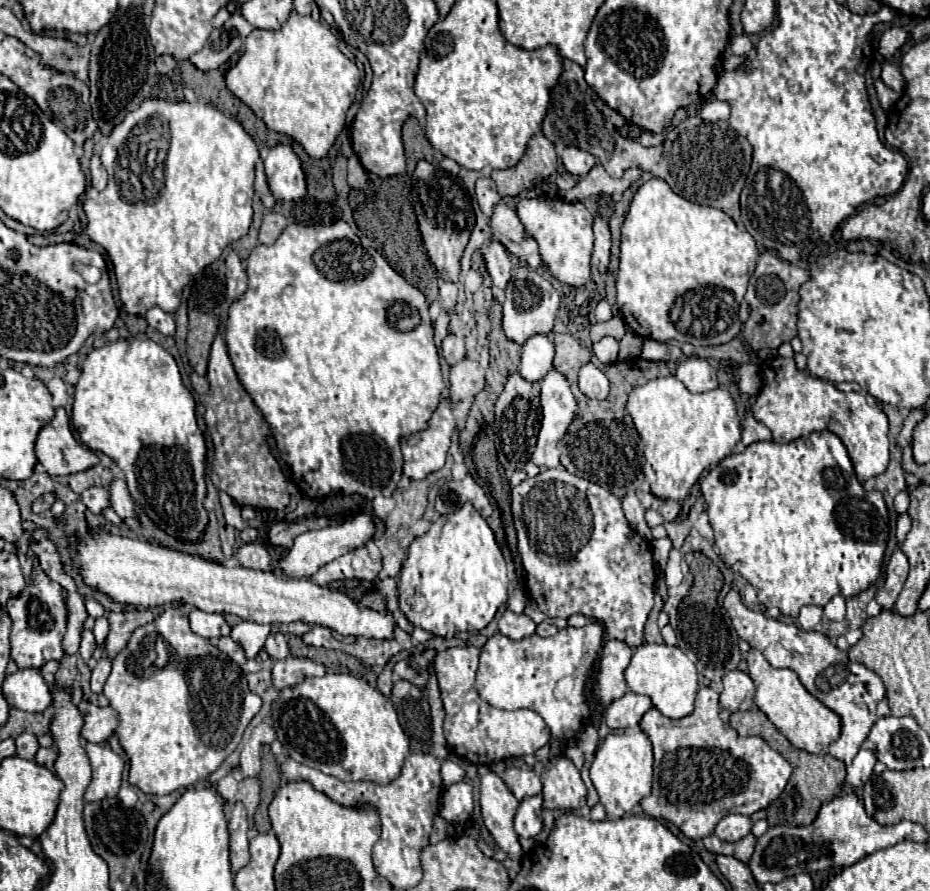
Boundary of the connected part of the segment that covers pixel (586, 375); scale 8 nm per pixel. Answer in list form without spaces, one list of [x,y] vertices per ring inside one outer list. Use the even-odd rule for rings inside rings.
[[[589,362],[579,370],[579,390],[587,398],[605,400],[609,394],[609,378],[605,376],[605,372],[601,368],[597,368],[595,364]]]

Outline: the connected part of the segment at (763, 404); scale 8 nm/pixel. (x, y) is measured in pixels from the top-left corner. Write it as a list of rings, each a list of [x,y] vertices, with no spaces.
[[[777,356],[775,360],[767,360],[761,364],[761,372],[765,376],[765,386],[751,410],[755,420],[771,430],[773,442],[793,442],[795,438],[829,430],[845,444],[861,482],[885,472],[889,464],[889,422],[877,406],[867,404],[863,394],[839,392],[831,382],[813,378],[809,372],[799,372],[793,358]]]

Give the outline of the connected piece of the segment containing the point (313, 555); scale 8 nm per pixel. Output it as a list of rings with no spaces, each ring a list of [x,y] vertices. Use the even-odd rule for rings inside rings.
[[[359,512],[353,518],[349,518],[349,520],[341,522],[341,524],[335,524],[335,526],[303,532],[301,536],[295,538],[295,544],[289,550],[287,558],[277,560],[277,570],[279,570],[281,576],[307,578],[307,576],[315,574],[321,566],[325,566],[325,564],[341,558],[343,554],[347,554],[347,552],[351,552],[355,548],[365,546],[375,534],[377,534],[377,522],[375,522],[373,514],[369,514],[369,512]]]

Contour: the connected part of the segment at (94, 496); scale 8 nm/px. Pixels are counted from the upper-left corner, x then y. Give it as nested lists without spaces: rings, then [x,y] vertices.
[[[87,488],[81,494],[81,502],[95,514],[101,514],[103,508],[109,506],[109,492],[105,488]]]

